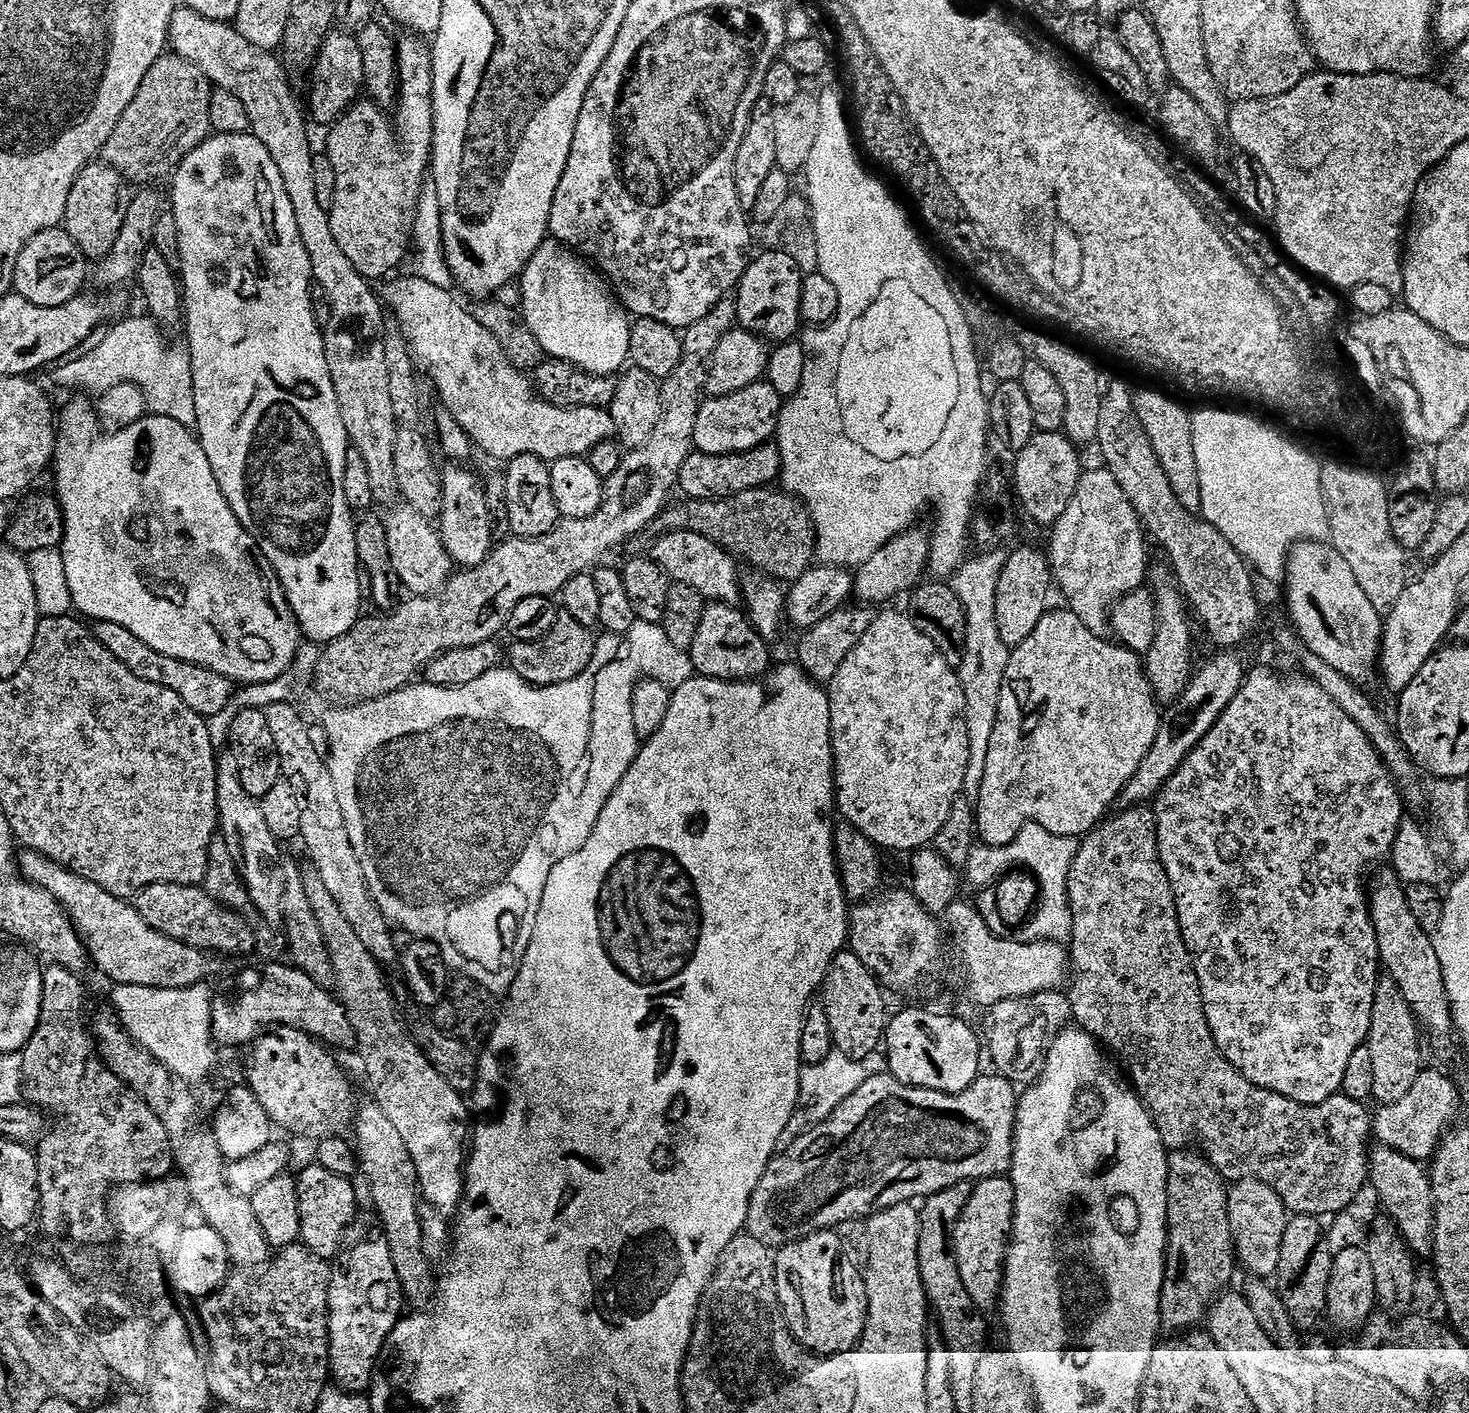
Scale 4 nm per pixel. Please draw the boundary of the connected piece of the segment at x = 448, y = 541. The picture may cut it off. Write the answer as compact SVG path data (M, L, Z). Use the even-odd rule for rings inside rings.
M452 466L442 476L444 502L440 505L438 531L446 550L461 569L477 568L492 553L492 512L488 509L488 496L480 480L464 466Z

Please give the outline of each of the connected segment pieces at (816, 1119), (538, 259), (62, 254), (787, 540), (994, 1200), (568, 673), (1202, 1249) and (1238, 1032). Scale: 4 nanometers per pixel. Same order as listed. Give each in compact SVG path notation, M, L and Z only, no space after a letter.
M834 1048L824 1062L810 1066L803 1065L799 1078L799 1102L796 1104L794 1115L787 1123L787 1128L782 1130L775 1142L777 1155L790 1150L797 1138L808 1132L814 1125L824 1124L842 1102L858 1092L864 1082L868 1082L872 1077L885 1075L887 1072L887 1055L880 1050L871 1052L866 1058L852 1059Z
M545 242L525 266L519 284L520 300L524 303L522 315L537 339L541 353L553 360L576 364L595 376L619 373L629 363L633 321L614 295L609 281L587 259L581 258L573 249L559 242Z
M63 227L47 228L45 232L28 240L28 245L18 258L14 270L15 295L26 298L26 302L34 302L34 306L57 308L85 291L88 267L88 257L82 254L74 238L70 238L70 234Z
M771 487L755 488L725 500L701 503L695 507L698 509L694 513L682 513L675 527L684 530L695 525L697 529L704 530L709 524L713 528L710 532L712 539L737 557L745 556L750 563L757 564L757 569L767 570L780 582L798 581L817 559L816 527L803 500L784 490L772 491Z
M1007 1175L1003 1176L987 1176L984 1180L979 1181L973 1187L972 1195L969 1196L966 1206L962 1210L962 1214L958 1218L956 1228L952 1232L952 1251L956 1254L956 1261L958 1262L958 1274L962 1274L962 1286L966 1286L966 1291L970 1293L970 1298L974 1298L974 1306L978 1306L981 1312L988 1314L991 1313L992 1308L995 1309L1000 1303L1000 1290L1004 1283L1004 1258L1008 1254L1008 1245L1012 1235L1012 1218L1016 1215L1016 1191L1012 1185L1011 1179Z
M560 614L550 632L540 640L515 641L511 645L513 648L507 649L506 660L512 671L520 675L527 684L545 688L578 678L578 674L582 674L594 658L596 641L593 629L582 626L582 622L574 622L574 618L567 614Z
M1176 1150L1168 1158L1168 1250L1164 1266L1164 1284L1160 1288L1160 1323L1165 1329L1172 1332L1180 1332L1183 1328L1192 1328L1196 1323L1205 1319L1206 1313L1212 1307L1214 1301L1229 1287L1228 1279L1232 1276L1232 1264L1234 1265L1234 1248L1230 1243L1230 1227L1228 1224L1228 1191L1229 1185L1220 1176L1218 1170L1205 1160L1204 1156L1196 1150Z
M1357 958L1353 963L1334 963L1334 980L1268 980L1268 974L1260 974L1260 1004L1204 1004L1206 1022L1212 1031L1214 1042L1220 1053L1235 1066L1254 1086L1277 1092L1279 1096L1293 1100L1295 1104L1318 1104L1326 1102L1331 1096L1341 1091L1340 1083L1348 1072L1348 1063L1356 1052L1356 1047L1363 1045L1368 1039L1370 1022L1372 1021L1372 1003L1376 997L1378 964L1372 958Z

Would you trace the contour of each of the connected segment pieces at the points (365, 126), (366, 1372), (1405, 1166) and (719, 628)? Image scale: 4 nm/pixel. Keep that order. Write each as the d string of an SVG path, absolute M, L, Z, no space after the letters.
M401 59L398 64L398 76L402 83L399 85L398 94L400 104L400 113L396 116L396 124L400 127L400 140L396 137L396 132L392 129L392 124L383 116L381 105L375 102L356 102L340 118L327 129L328 134L328 164L332 167L332 184L336 189L332 192L332 208L327 209L328 221L330 222L330 230L334 232L334 238L338 242L338 246L342 246L342 254L346 254L346 258L350 258L350 262L364 277L369 281L376 282L379 276L388 278L393 275L392 272L404 260L404 251L408 248L408 238L410 239L410 209L414 202L419 198L420 188L423 186L426 173L430 168L430 157L432 155L432 81L424 78L416 84L416 72L412 69L412 64L408 60Z
M383 1238L345 1243L331 1265L328 1291L328 1371L330 1380L341 1392L364 1394L372 1387L372 1376L386 1338L402 1319L400 1304L404 1292Z
M1377 1143L1367 1153L1370 1169L1370 1184L1376 1187L1376 1196L1385 1208L1387 1219L1391 1220L1404 1243L1413 1253L1427 1249L1434 1239L1434 1209L1432 1207L1432 1181L1425 1165L1412 1160L1390 1146Z
M712 602L702 614L702 622L694 636L690 655L701 677L729 682L752 682L769 671L768 649L769 645L760 636L759 630L739 607Z

